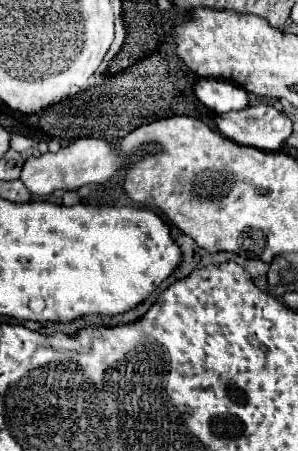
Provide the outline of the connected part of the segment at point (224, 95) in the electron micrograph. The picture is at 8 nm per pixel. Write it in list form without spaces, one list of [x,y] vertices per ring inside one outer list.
[[[200,78],[194,86],[194,94],[210,110],[222,114],[230,110],[244,110],[248,106],[248,92],[228,80]]]

